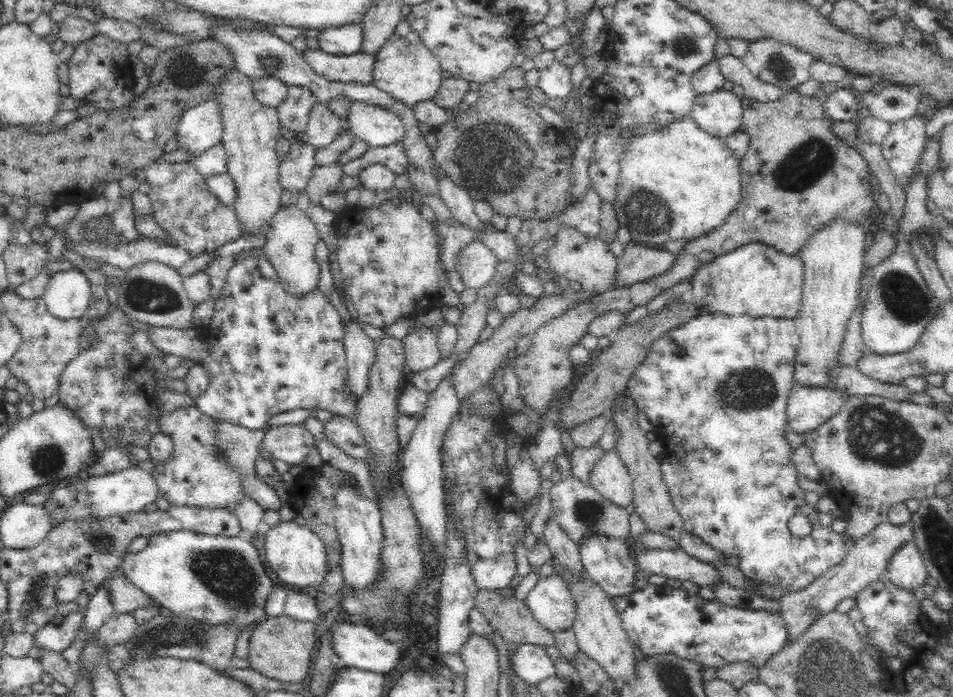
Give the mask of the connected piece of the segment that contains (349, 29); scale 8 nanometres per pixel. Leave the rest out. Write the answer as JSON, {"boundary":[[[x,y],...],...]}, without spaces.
{"boundary":[[[348,23],[337,27],[328,27],[318,36],[320,49],[334,56],[348,56],[357,54],[364,41],[362,25]]]}

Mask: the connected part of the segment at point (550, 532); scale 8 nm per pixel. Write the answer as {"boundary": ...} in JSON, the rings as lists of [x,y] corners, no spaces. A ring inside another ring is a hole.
{"boundary":[[[548,517],[548,520],[546,520],[544,537],[545,544],[550,548],[553,557],[558,558],[559,564],[582,578],[584,568],[581,562],[579,546],[562,531],[559,523],[553,520],[552,517]]]}

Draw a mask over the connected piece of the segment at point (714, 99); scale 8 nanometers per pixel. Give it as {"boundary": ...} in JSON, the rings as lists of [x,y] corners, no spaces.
{"boundary":[[[728,90],[698,95],[691,118],[712,136],[725,138],[740,130],[743,122],[743,100]]]}

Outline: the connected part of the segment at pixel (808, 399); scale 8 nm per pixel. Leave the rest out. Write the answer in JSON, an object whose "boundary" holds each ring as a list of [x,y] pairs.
{"boundary":[[[796,383],[787,400],[788,426],[794,432],[805,433],[840,412],[844,403],[842,392],[832,387]]]}

